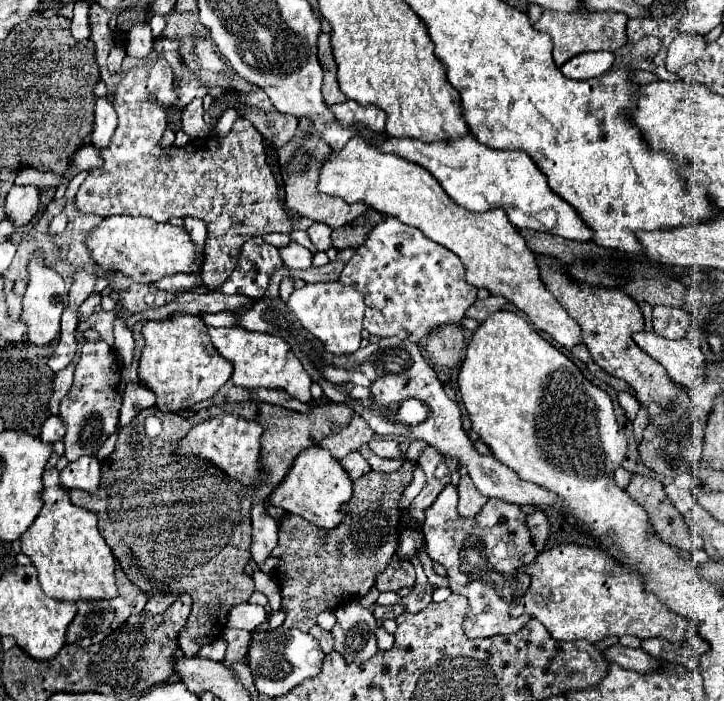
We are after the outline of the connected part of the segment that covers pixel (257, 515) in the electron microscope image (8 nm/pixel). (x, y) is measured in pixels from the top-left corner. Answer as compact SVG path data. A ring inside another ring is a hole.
M255 504L251 510L253 518L253 542L251 542L251 554L257 566L261 566L277 546L277 524L275 520L265 512L265 504Z

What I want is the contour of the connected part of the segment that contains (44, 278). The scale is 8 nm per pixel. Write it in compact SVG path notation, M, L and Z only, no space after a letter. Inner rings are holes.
M39 252L31 256L27 270L29 270L29 282L27 282L27 292L23 296L21 322L27 324L27 336L33 344L51 344L59 334L59 318L63 312L61 298L65 294L65 282L53 268L45 264Z

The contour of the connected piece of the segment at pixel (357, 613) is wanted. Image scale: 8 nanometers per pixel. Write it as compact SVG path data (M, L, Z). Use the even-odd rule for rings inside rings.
M353 600L341 606L337 612L337 624L331 630L335 636L335 650L347 662L363 662L369 660L377 652L375 630L377 622L373 614Z

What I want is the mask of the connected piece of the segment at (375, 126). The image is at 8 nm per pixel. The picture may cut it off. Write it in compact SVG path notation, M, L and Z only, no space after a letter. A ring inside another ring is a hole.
M347 100L343 104L329 106L333 112L333 118L341 126L355 126L373 134L383 134L385 132L385 112L377 106L363 106L355 100Z

